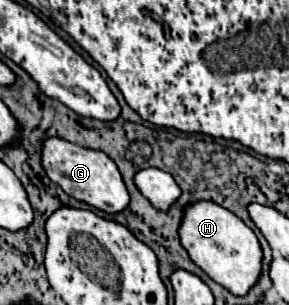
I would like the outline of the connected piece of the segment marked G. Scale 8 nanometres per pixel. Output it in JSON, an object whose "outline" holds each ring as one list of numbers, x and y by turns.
{"outline":[[49,137,41,145,41,165,45,167,49,179,57,183,65,193,69,193,77,201,97,207,99,211,119,213,129,203,129,193,121,179,121,173,117,165,103,151,87,149,61,137]]}

